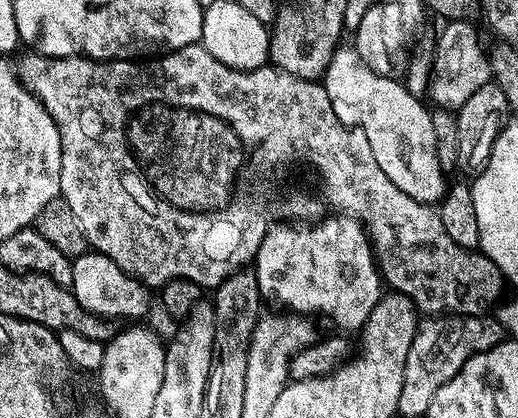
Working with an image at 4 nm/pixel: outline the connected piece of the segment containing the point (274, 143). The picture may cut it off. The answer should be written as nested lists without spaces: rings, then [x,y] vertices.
[[[191,43],[188,47],[183,47],[177,51],[168,51],[161,54],[161,59],[152,59],[149,63],[131,63],[130,58],[112,58],[112,59],[85,59],[83,55],[63,55],[60,59],[52,59],[48,55],[38,55],[35,53],[24,53],[18,62],[18,74],[24,81],[24,86],[36,96],[43,107],[48,110],[50,117],[54,121],[54,125],[58,125],[58,133],[60,134],[60,140],[62,141],[62,173],[60,174],[60,195],[66,199],[67,204],[74,209],[75,216],[78,217],[79,224],[82,225],[82,232],[85,233],[88,239],[88,246],[95,254],[105,255],[110,257],[119,267],[122,268],[127,275],[133,275],[135,279],[139,279],[145,287],[149,289],[159,289],[164,286],[165,283],[169,283],[172,279],[189,279],[194,281],[202,289],[215,289],[219,287],[223,279],[231,277],[232,272],[247,268],[249,264],[253,262],[258,253],[260,247],[265,246],[264,238],[266,233],[272,228],[273,225],[279,224],[281,221],[296,221],[292,219],[310,219],[306,221],[316,221],[321,218],[325,213],[339,213],[340,215],[351,215],[352,218],[360,220],[369,240],[374,244],[374,258],[377,268],[382,276],[383,282],[388,283],[393,292],[398,295],[405,295],[409,298],[413,305],[416,307],[417,312],[427,313],[429,316],[438,316],[441,313],[459,313],[462,315],[480,315],[492,303],[492,298],[496,295],[496,290],[499,289],[500,283],[502,284],[502,276],[499,269],[496,268],[495,263],[488,258],[487,255],[480,253],[477,254],[475,259],[473,252],[467,247],[459,247],[454,240],[450,237],[450,233],[446,233],[446,229],[442,225],[440,220],[440,212],[435,206],[419,203],[414,201],[414,197],[410,197],[406,193],[402,193],[402,189],[398,189],[394,182],[390,181],[389,177],[386,177],[386,173],[382,171],[377,161],[374,161],[373,150],[370,149],[370,144],[366,139],[366,133],[362,131],[360,127],[348,127],[342,121],[338,119],[338,114],[334,113],[334,106],[331,105],[330,97],[327,96],[327,91],[324,88],[323,82],[314,79],[303,79],[298,77],[294,73],[288,73],[281,67],[275,65],[265,65],[260,68],[254,68],[253,71],[240,71],[238,68],[231,68],[230,65],[223,64],[222,61],[218,61],[217,57],[211,55],[207,49],[200,43]]]

